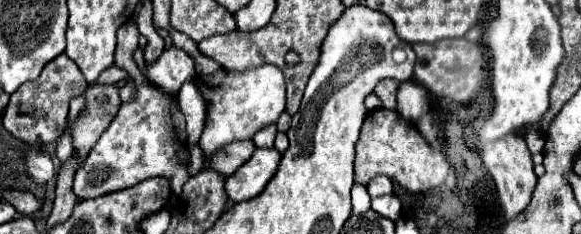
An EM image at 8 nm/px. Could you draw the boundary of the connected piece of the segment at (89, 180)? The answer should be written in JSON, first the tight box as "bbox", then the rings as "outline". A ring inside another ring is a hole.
{"bbox":[72,21,190,199],"outline":[[[126,21],[118,29],[116,65],[124,69],[134,81],[134,97],[120,105],[110,127],[100,135],[92,147],[84,165],[76,171],[72,191],[80,199],[94,199],[112,191],[132,187],[150,177],[166,177],[176,195],[180,195],[182,185],[190,179],[188,169],[178,159],[178,151],[188,149],[186,141],[186,119],[178,107],[178,97],[148,83],[142,71],[134,63],[134,49],[138,49],[138,27],[136,21]]]}

